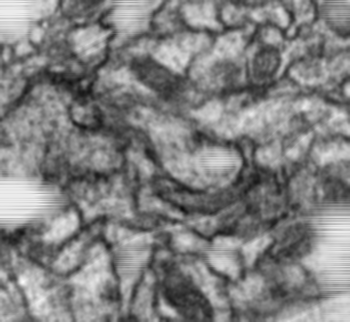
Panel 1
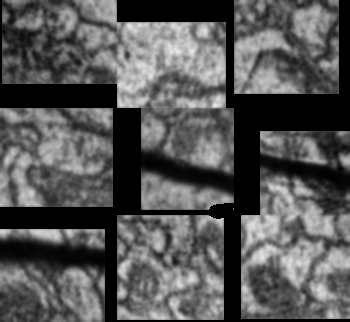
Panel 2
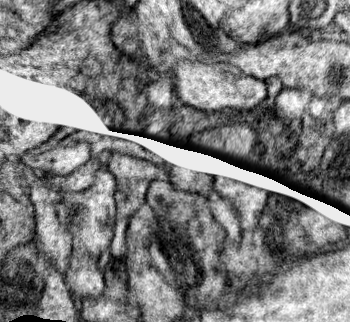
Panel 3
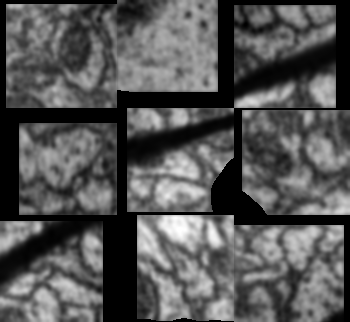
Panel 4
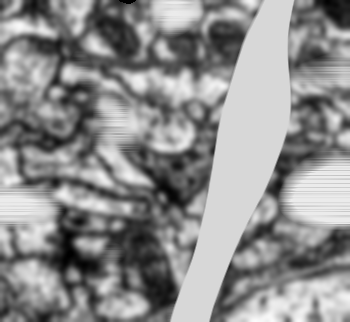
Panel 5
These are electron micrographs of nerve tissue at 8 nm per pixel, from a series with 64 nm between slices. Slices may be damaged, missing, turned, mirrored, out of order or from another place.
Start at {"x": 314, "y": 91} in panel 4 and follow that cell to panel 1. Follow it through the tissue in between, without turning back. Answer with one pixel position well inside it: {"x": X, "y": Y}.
{"x": 270, "y": 154}

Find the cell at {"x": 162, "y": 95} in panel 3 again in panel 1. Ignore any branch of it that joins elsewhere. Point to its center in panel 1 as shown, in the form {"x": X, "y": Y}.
{"x": 136, "y": 153}

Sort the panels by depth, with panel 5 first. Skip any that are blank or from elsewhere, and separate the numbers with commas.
5, 2, 1, 3, 4

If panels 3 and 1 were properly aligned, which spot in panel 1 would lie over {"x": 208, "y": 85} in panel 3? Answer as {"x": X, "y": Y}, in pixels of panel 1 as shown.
{"x": 184, "y": 154}

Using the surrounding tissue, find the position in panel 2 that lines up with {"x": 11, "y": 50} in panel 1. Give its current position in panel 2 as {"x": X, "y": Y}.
{"x": 241, "y": 19}

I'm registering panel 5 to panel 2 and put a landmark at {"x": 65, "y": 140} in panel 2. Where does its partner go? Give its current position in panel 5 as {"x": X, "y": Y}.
{"x": 144, "y": 117}

